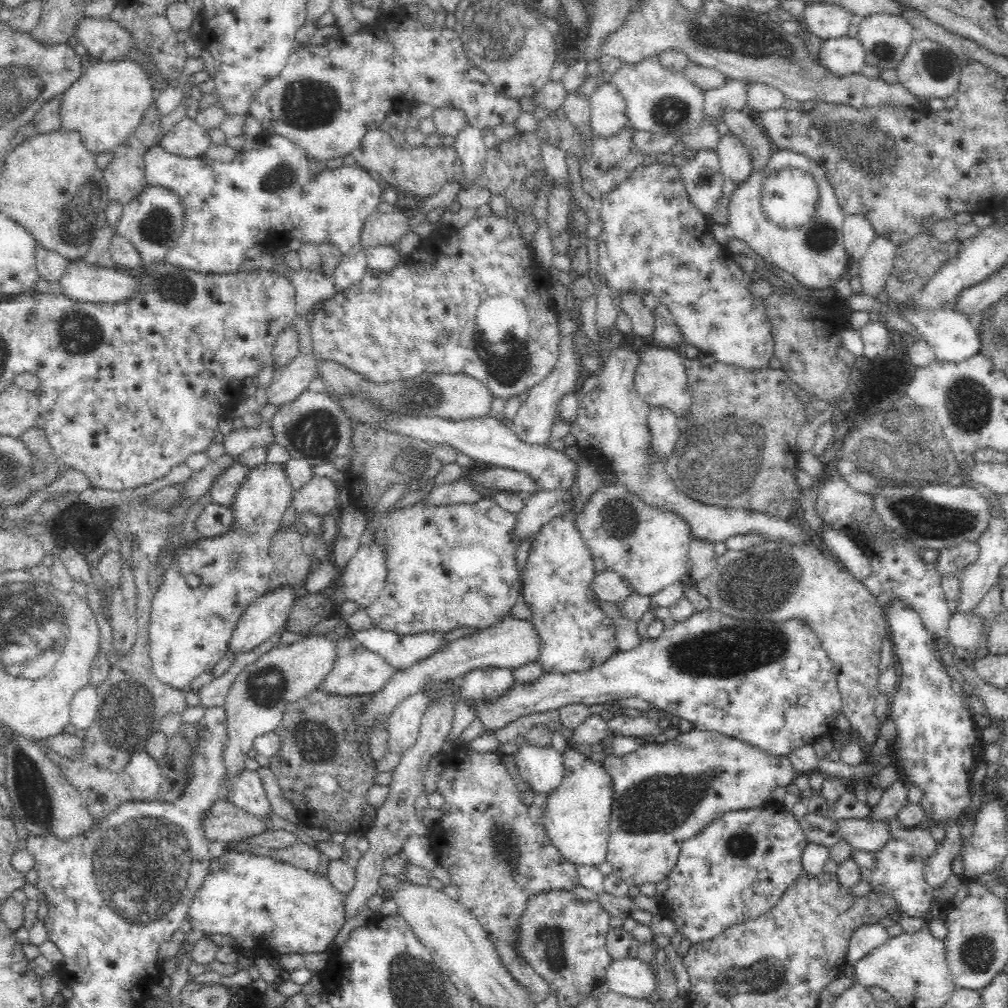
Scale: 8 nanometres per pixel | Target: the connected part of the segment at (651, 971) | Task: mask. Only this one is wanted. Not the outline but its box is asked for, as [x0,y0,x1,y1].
[603,956,657,998]

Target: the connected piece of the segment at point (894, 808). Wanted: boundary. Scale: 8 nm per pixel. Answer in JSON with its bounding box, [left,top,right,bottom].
[868,778,909,822]

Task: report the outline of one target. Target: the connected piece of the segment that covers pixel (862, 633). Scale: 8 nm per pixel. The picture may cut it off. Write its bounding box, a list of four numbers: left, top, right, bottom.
[694,540,885,749]

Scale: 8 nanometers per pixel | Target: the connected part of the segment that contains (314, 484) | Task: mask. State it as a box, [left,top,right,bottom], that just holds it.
[290,476,339,515]

